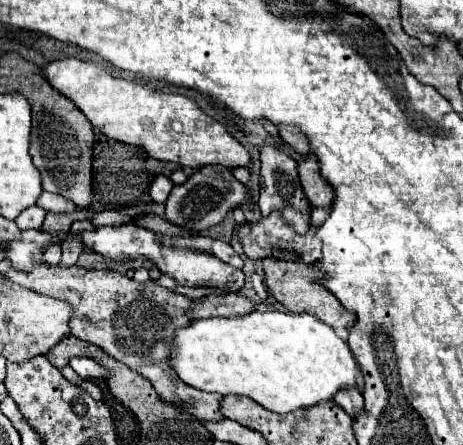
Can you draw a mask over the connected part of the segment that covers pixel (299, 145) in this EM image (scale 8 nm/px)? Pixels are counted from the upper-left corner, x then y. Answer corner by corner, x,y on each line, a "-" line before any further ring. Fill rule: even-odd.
278,124
278,134
284,142
288,142
298,154
308,156
310,154
310,144
306,134
298,128
298,126
290,126
290,124

